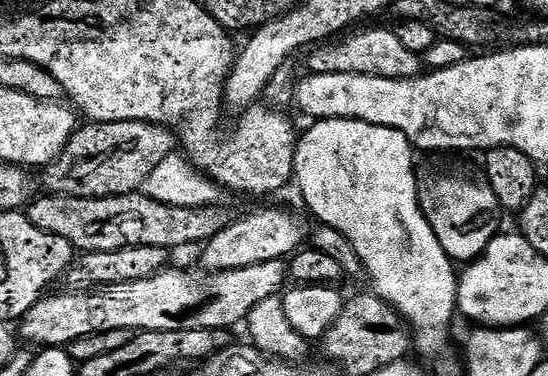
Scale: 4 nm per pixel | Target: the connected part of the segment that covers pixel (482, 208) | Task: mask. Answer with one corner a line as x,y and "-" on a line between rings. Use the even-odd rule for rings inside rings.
423,171
418,178
418,201
436,238
440,238
440,246
444,246
455,262
478,259
494,237
499,235
500,228
490,220
482,220
500,208
497,194
485,179
465,180
462,176
442,176
438,180
436,173

